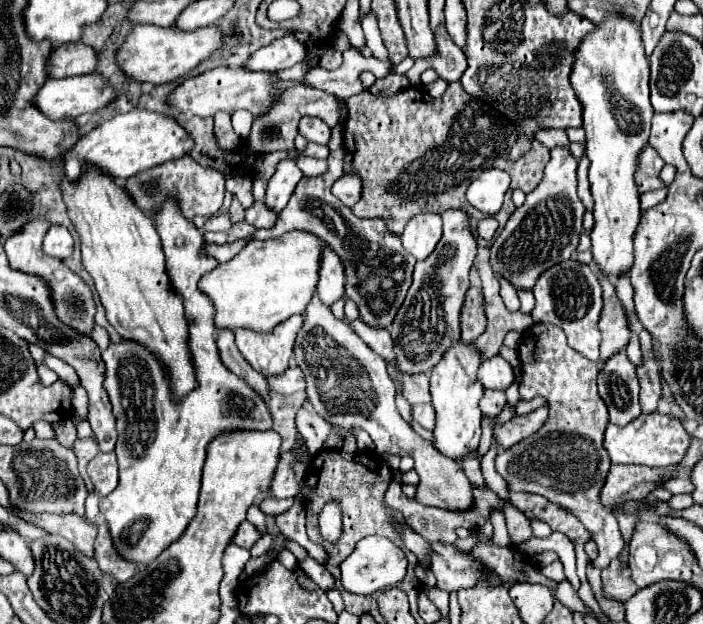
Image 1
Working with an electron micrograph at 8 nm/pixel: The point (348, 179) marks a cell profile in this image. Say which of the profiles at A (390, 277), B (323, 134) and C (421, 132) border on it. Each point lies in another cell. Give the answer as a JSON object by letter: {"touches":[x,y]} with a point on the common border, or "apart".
{"A":{"touches":[336,195]},"B":"apart","C":{"touches":[361,184]}}

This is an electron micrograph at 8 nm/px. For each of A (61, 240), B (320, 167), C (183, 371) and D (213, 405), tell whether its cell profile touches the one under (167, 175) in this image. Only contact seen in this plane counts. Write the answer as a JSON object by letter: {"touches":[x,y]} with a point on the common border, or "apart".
{"A":"apart","B":"apart","C":{"touches":[135,202]},"D":{"touches":[181,212]}}

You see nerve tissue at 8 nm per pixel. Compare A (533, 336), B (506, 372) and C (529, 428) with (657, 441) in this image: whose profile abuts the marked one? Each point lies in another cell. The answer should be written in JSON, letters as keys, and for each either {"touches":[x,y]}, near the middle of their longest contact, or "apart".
{"A":{"touches":[604,445]},"B":"apart","C":"apart"}

